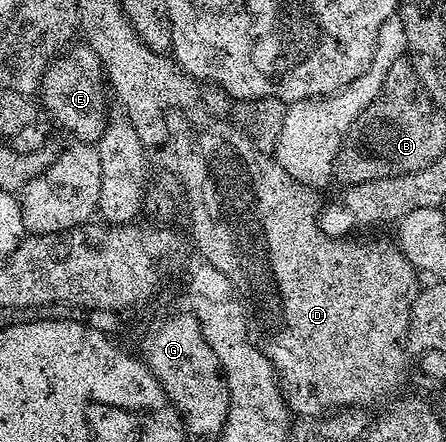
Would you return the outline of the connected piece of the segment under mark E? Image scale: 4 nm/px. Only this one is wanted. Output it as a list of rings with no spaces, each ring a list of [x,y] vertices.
[[[84,41],[74,42],[65,48],[52,63],[49,64],[47,70],[41,78],[41,86],[39,88],[40,106],[49,110],[49,115],[66,131],[72,138],[79,143],[87,143],[96,145],[103,137],[103,129],[109,120],[110,108],[105,107],[105,89],[107,93],[107,78],[105,71],[101,68],[99,57],[95,57],[95,49],[91,49],[88,43]]]

